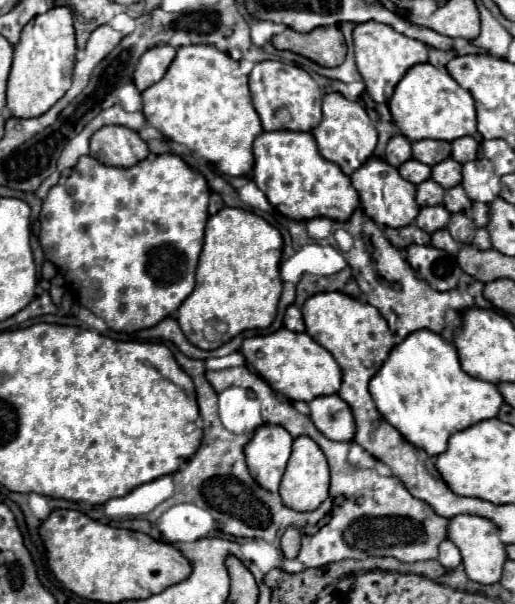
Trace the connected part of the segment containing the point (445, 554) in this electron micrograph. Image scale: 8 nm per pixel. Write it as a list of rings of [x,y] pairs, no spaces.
[[[444,540],[444,542],[440,544],[440,556],[438,556],[438,562],[440,562],[444,568],[448,568],[448,570],[456,568],[456,566],[462,562],[462,556],[460,556],[458,548],[456,548],[450,540]]]

